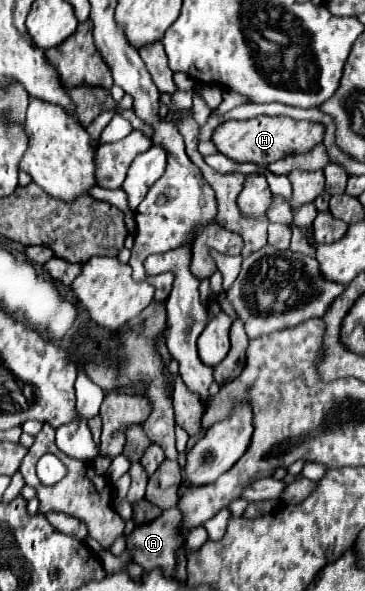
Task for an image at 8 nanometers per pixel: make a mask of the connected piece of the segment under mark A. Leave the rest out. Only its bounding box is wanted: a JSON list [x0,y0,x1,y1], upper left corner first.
[124,507,184,575]

